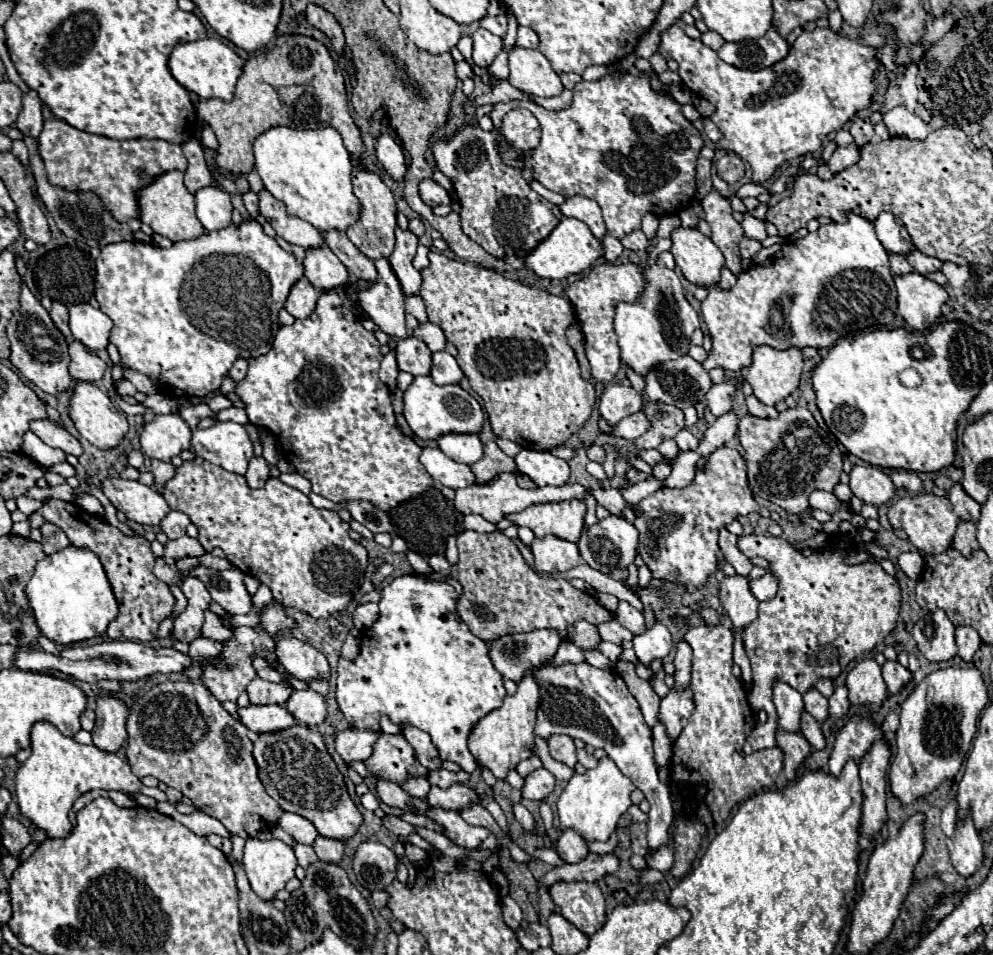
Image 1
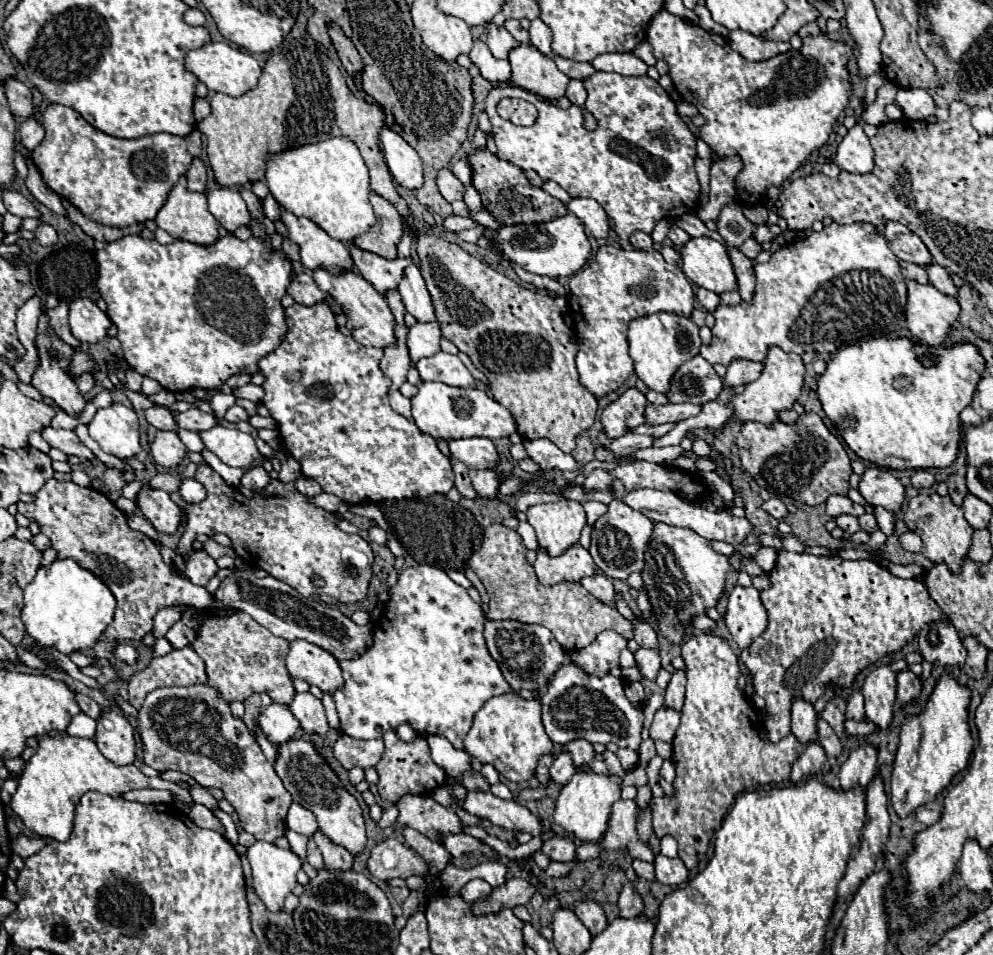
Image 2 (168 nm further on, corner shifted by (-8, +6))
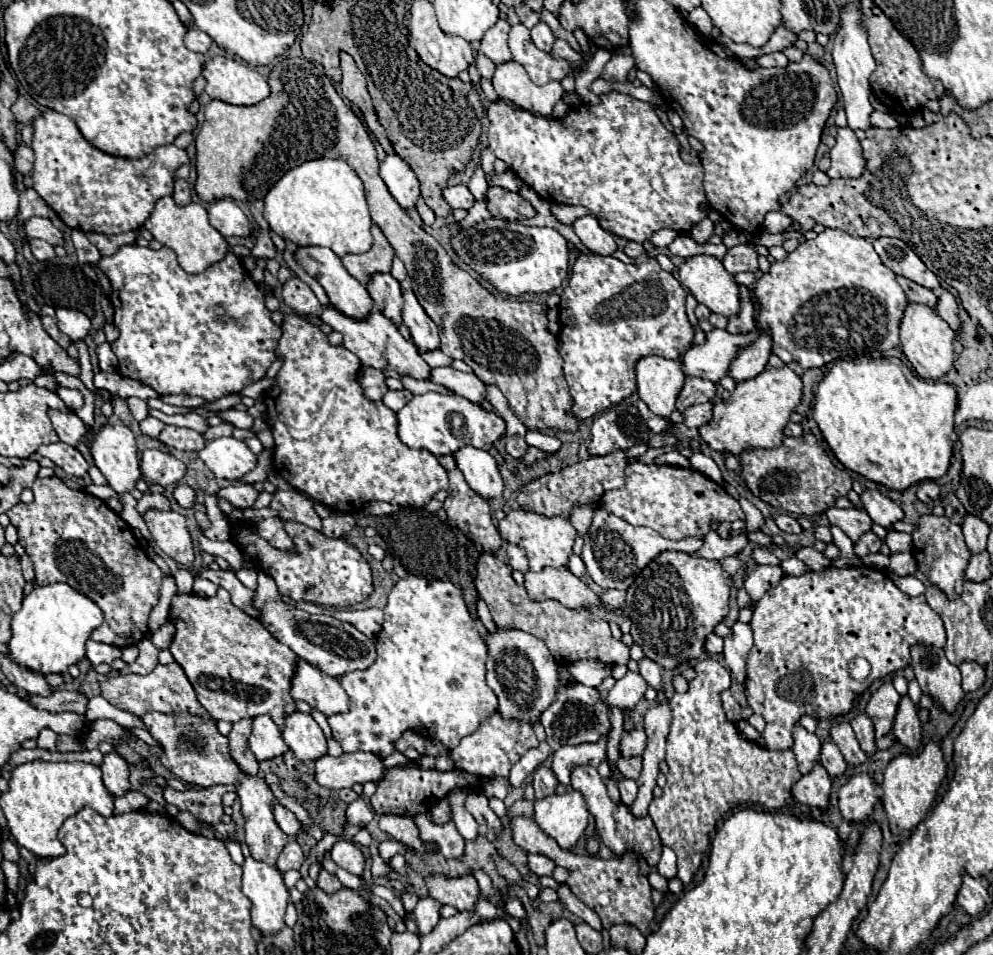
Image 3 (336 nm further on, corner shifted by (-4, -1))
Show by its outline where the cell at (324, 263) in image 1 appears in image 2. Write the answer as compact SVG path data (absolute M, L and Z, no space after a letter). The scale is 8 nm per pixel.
M314 270L314 282L320 286L320 290L326 290L336 304L340 304L342 312L346 314L346 326L352 330L352 338L360 342L362 346L374 346L374 348L386 348L396 342L394 336L394 314L386 304L386 298L376 292L376 288L366 282L356 272L344 272L340 276L328 274L326 270Z

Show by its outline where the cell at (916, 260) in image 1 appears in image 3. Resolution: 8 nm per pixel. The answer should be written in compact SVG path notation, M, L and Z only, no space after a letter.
M946 289L940 291L938 295L938 305L936 305L936 311L938 315L956 331L960 327L960 321L958 321L958 303L954 299L954 295Z

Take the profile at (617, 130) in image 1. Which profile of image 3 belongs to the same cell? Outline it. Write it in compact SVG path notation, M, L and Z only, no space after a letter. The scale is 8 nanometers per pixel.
M610 91L600 95L598 105L578 105L568 111L566 117L540 117L520 109L504 99L492 101L486 109L488 113L488 147L498 159L502 159L526 185L530 185L540 197L550 197L548 201L564 205L584 205L592 213L600 215L600 225L636 243L644 243L658 229L674 229L686 233L696 225L706 213L700 205L706 201L702 177L704 171L698 163L688 165L680 157L680 143L672 131L668 131L658 119L650 103L638 101L630 95Z

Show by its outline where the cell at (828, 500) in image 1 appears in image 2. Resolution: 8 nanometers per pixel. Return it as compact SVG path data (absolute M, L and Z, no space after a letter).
M832 496L826 502L826 514L830 518L836 518L840 514L852 514L852 516L862 516L864 508L860 504L854 504L848 496Z

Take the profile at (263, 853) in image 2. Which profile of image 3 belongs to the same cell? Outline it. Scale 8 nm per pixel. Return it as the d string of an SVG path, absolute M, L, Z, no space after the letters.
M246 857L242 869L242 893L252 901L252 925L264 935L278 933L284 927L284 911L288 905L282 871L254 857Z

